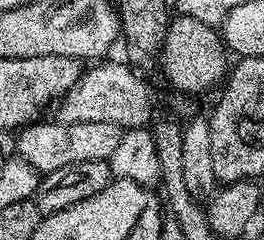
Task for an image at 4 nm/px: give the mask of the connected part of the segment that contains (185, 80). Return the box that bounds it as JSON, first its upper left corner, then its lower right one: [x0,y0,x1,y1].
[159,16,230,94]

